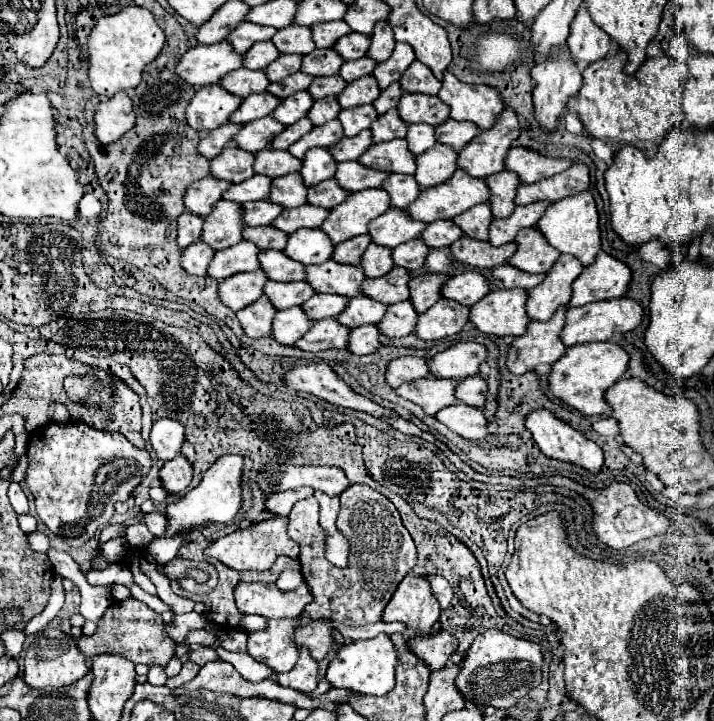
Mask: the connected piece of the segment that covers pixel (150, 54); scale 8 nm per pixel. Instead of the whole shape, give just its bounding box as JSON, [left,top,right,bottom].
[88,5,164,97]

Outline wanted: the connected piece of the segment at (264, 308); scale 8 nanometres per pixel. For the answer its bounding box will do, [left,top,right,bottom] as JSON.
[236,295,276,339]

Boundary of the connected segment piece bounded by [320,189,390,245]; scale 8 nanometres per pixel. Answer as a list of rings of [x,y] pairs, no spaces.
[[[366,189],[350,193],[340,205],[330,209],[330,215],[322,223],[322,231],[332,239],[334,245],[364,235],[368,223],[390,209],[388,193],[382,189]]]

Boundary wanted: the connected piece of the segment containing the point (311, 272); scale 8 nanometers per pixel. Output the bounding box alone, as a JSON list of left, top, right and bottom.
[306,259,364,297]

